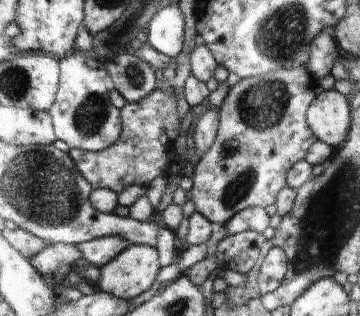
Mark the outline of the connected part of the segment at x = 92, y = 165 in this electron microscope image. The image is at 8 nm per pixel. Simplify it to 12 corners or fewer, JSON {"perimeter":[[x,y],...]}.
{"perimeter":[[161,88],[122,108],[122,135],[69,149],[95,189],[147,188],[167,174],[182,132]]}

